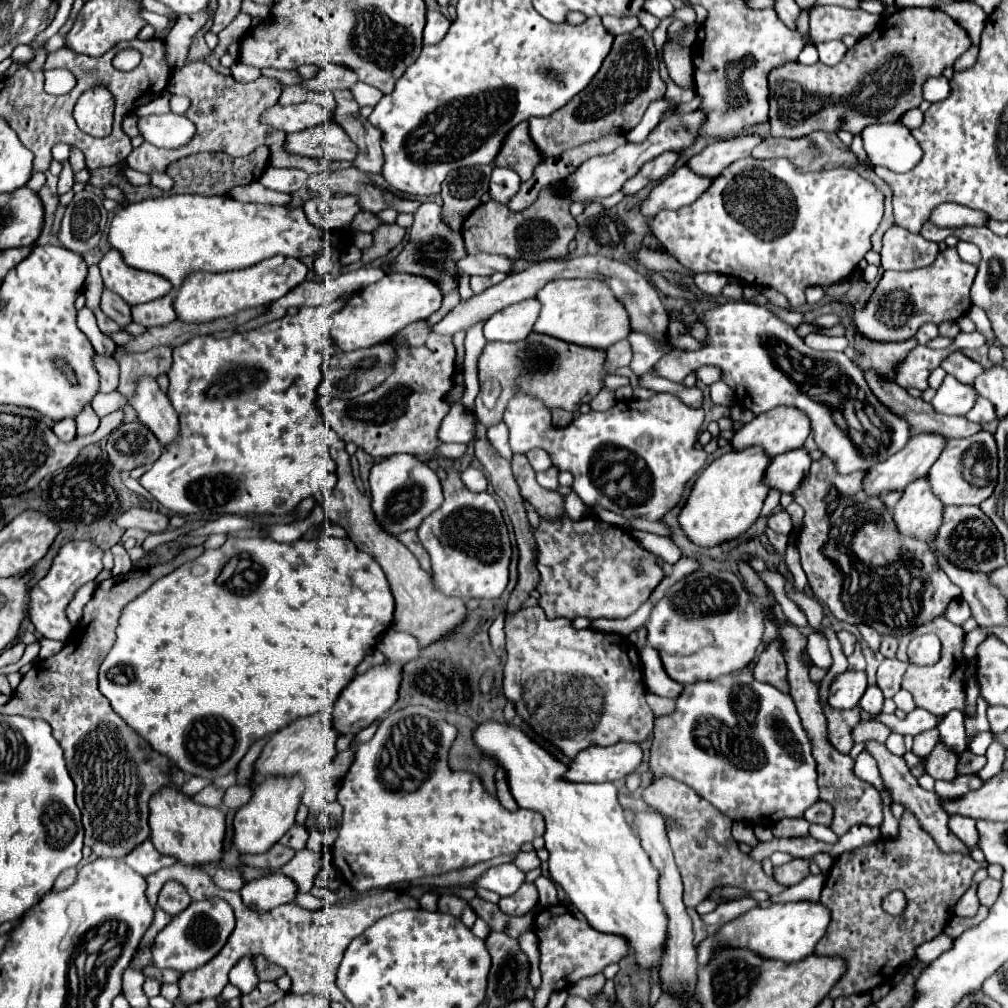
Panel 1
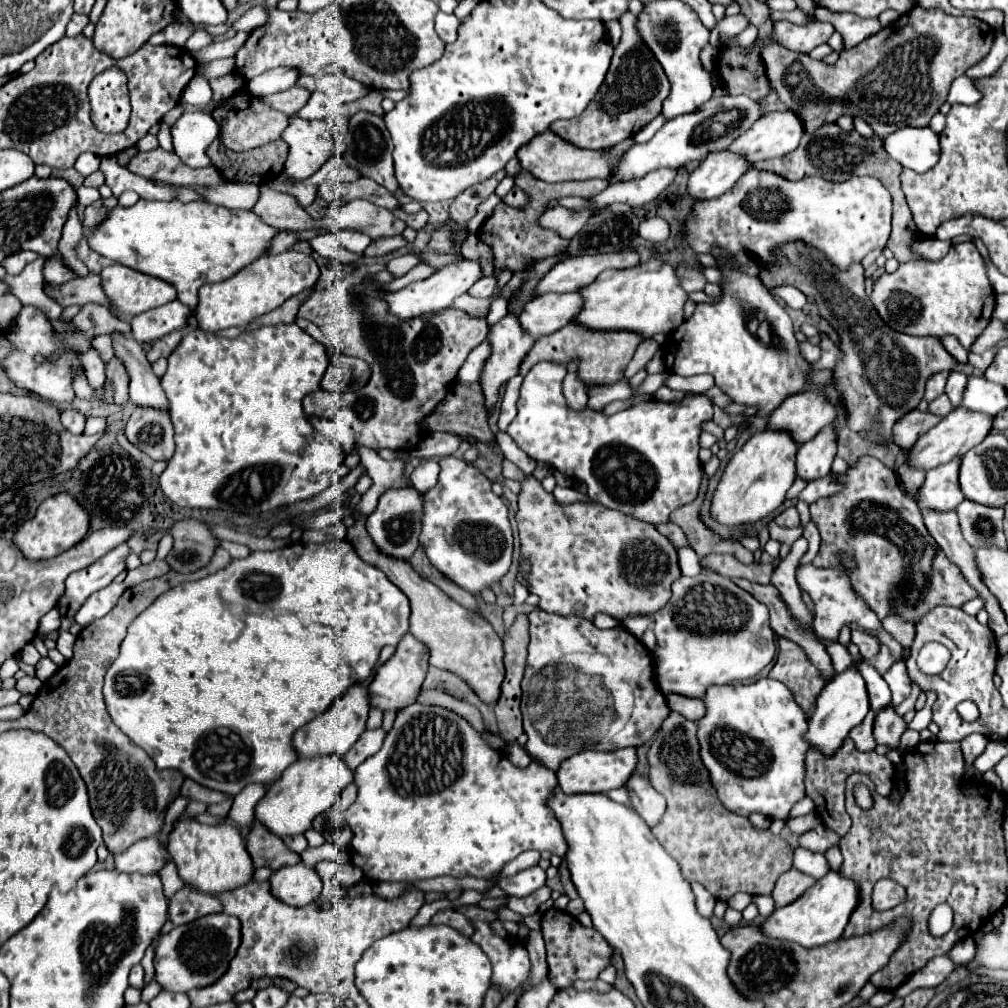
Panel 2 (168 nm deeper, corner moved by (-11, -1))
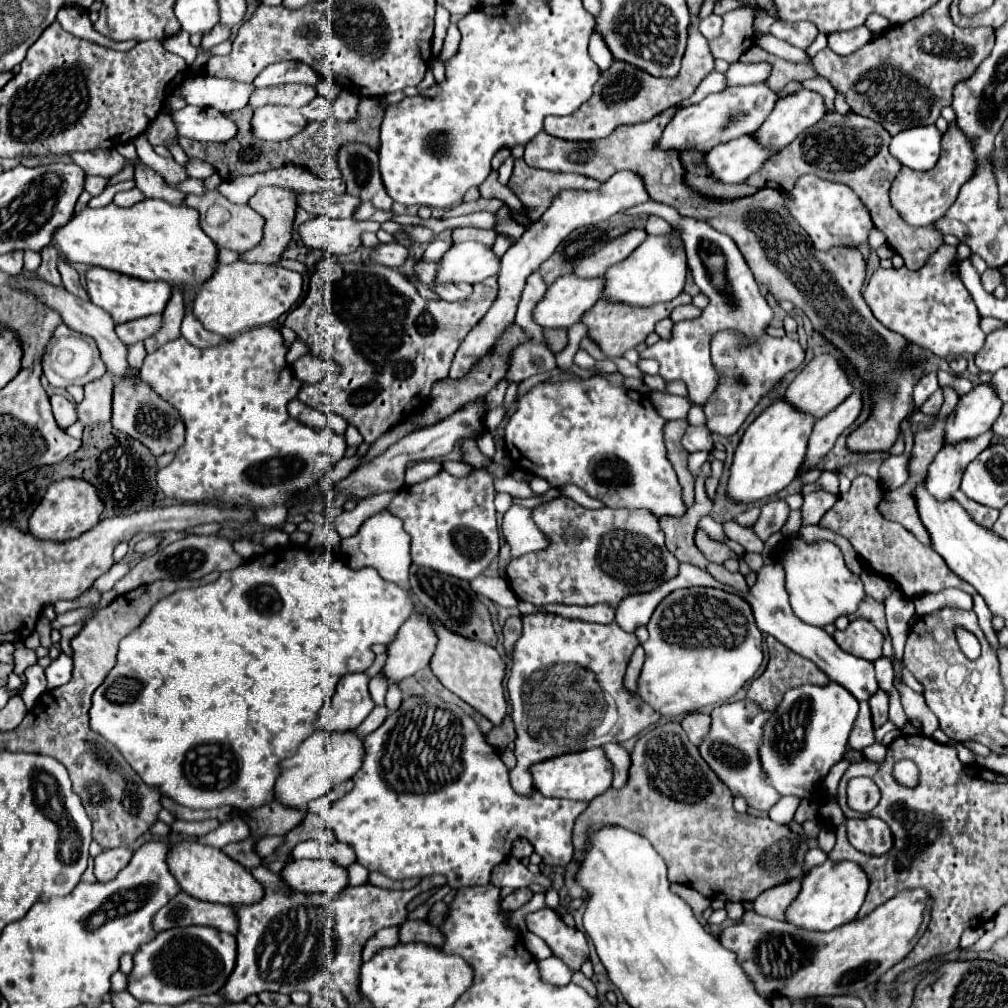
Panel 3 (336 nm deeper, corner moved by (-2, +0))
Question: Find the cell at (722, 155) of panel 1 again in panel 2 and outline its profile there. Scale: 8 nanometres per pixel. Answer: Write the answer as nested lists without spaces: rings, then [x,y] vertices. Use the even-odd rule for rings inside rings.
[[[774,111],[764,115],[752,129],[740,135],[730,149],[744,153],[748,161],[756,163],[760,159],[784,157],[792,153],[804,135],[802,119],[792,111]]]

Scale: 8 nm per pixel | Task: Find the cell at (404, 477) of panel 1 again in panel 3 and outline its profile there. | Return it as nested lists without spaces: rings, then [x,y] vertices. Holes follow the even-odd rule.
[[[385,508],[373,516],[369,516],[359,532],[351,538],[341,540],[341,550],[347,556],[347,564],[355,570],[371,566],[379,572],[379,576],[387,582],[395,582],[399,586],[407,586],[409,582],[409,566],[411,566],[411,556],[409,556],[409,536],[403,530],[403,520],[397,516],[391,516],[391,512]]]

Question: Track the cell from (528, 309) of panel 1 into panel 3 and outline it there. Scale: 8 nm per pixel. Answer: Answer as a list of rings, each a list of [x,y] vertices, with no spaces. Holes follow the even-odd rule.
[[[565,274],[547,288],[543,302],[535,306],[533,320],[541,328],[569,328],[599,300],[601,290],[603,278],[583,280]]]

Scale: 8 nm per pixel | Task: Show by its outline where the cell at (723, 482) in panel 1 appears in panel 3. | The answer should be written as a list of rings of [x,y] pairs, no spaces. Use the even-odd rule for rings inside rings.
[[[777,400],[767,410],[763,410],[755,422],[745,430],[733,454],[733,464],[729,468],[727,496],[733,502],[753,504],[775,496],[783,490],[799,472],[807,448],[807,438],[813,428],[813,418],[797,412],[791,404]]]

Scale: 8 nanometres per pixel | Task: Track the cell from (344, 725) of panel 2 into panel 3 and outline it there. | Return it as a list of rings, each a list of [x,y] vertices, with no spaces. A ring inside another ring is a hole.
[[[363,672],[343,676],[331,698],[331,708],[327,712],[319,712],[315,728],[333,732],[355,730],[375,708],[367,684],[369,678]]]

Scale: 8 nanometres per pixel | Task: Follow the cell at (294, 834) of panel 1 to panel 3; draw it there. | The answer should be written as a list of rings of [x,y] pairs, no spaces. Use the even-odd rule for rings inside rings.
[[[265,836],[265,838],[261,838],[259,842],[257,842],[257,846],[255,846],[255,850],[259,852],[259,856],[269,856],[269,854],[273,854],[279,846],[283,846],[283,842],[285,842],[285,838],[281,838],[281,836]]]

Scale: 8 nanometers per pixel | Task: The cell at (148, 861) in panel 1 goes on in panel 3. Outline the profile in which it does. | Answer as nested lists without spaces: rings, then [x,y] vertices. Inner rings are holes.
[[[109,848],[103,850],[99,856],[95,856],[95,876],[99,882],[113,880],[117,872],[131,860],[133,850],[131,848]]]

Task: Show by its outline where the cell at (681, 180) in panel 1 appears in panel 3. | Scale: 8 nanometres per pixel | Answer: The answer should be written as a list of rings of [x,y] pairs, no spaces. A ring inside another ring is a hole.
[[[741,136],[715,146],[703,156],[703,160],[713,180],[723,184],[739,184],[745,182],[749,174],[757,172],[773,154],[775,152],[761,148],[749,136]]]

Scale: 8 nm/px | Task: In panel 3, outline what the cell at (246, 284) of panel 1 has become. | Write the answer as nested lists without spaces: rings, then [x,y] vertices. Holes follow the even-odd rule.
[[[221,264],[215,270],[213,278],[207,280],[195,296],[193,312],[209,332],[215,332],[219,336],[237,336],[249,328],[269,324],[285,314],[301,296],[301,284],[301,274],[283,268],[281,264]]]

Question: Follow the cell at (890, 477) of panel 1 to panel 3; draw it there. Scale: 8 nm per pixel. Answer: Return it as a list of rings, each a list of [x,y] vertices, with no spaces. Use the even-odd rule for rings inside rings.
[[[975,386],[969,394],[961,396],[955,410],[945,422],[945,444],[959,440],[971,440],[983,432],[989,432],[1001,410],[999,398],[991,392],[991,386]]]

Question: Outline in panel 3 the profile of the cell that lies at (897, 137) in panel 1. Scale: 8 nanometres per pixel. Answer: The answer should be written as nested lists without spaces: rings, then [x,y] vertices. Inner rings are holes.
[[[935,126],[907,128],[891,138],[889,152],[911,170],[931,170],[939,160],[941,134]]]

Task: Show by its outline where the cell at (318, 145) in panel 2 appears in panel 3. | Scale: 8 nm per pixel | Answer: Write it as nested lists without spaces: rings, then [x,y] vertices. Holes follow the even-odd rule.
[[[263,106],[255,110],[251,124],[257,138],[289,140],[307,126],[307,120],[287,106]]]

